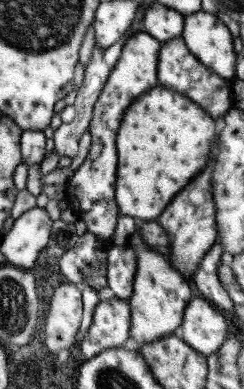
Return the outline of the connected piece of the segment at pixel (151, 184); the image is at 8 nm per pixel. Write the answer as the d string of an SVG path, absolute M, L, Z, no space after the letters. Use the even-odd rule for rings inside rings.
M154 87L126 108L115 137L118 167L114 201L119 213L141 221L156 220L170 199L200 173L217 137L216 120L180 93Z

